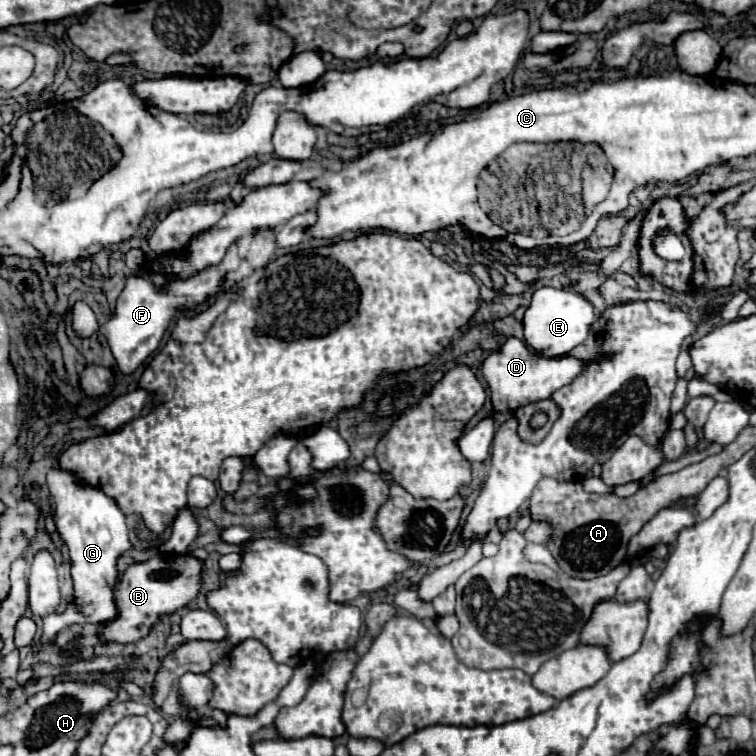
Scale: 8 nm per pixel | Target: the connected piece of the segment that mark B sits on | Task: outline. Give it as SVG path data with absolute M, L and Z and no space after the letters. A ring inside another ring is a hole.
M156 555L148 561L130 565L116 587L116 607L118 617L100 625L100 633L104 641L114 643L134 643L148 635L150 627L158 621L158 617L166 613L174 613L186 607L200 591L200 571L202 563L198 559L190 559L190 555ZM192 567L192 575L190 575Z

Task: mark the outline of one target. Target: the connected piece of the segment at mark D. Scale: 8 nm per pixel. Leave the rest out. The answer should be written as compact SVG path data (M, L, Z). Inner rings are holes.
M510 337L498 351L486 357L482 363L482 377L488 385L490 399L496 413L514 413L518 407L530 405L534 401L550 399L554 391L568 385L578 373L584 369L582 361L574 357L556 357L556 359L544 359L538 353L532 353L530 347L526 347L520 339Z

